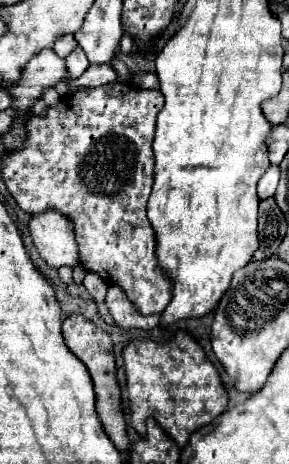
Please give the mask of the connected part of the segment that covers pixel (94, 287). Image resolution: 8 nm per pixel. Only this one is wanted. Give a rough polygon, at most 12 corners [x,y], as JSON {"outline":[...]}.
{"outline":[[86,274],[84,288],[96,300],[102,318],[112,324],[112,316],[104,306],[108,284],[96,276]]}

